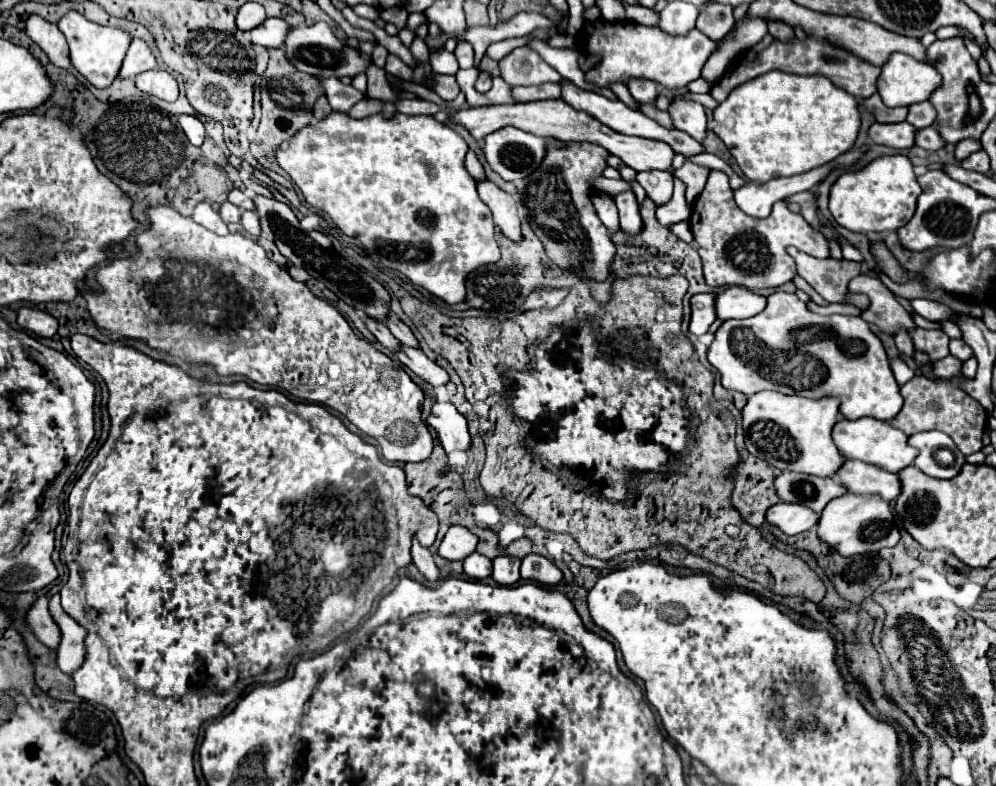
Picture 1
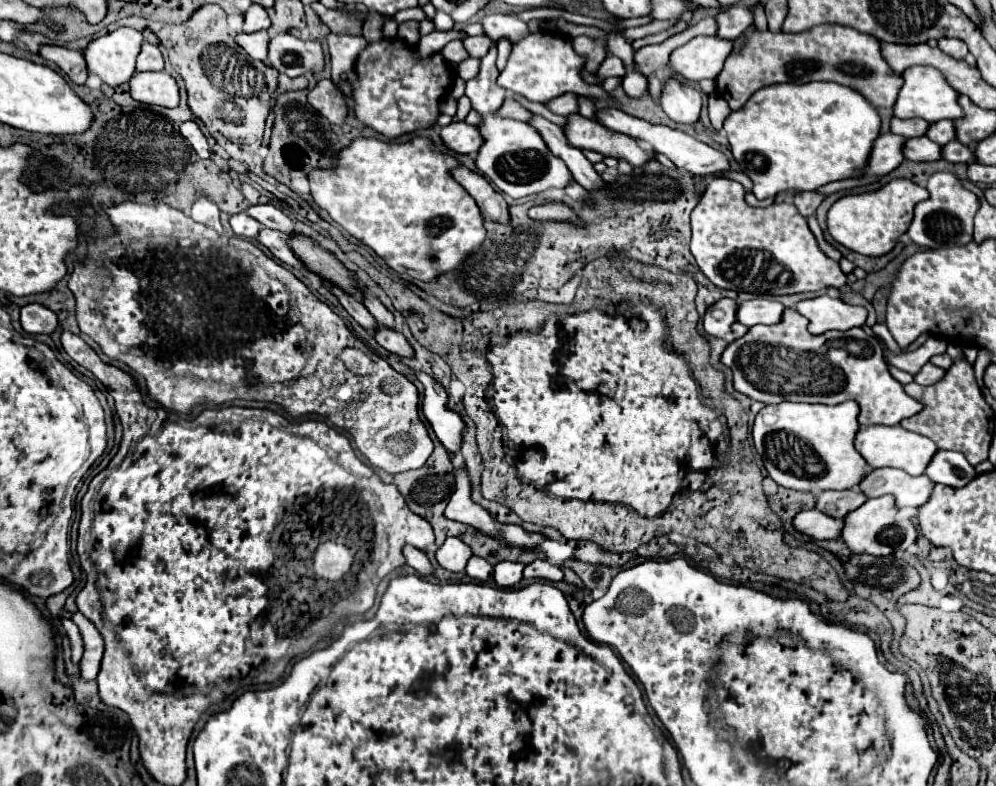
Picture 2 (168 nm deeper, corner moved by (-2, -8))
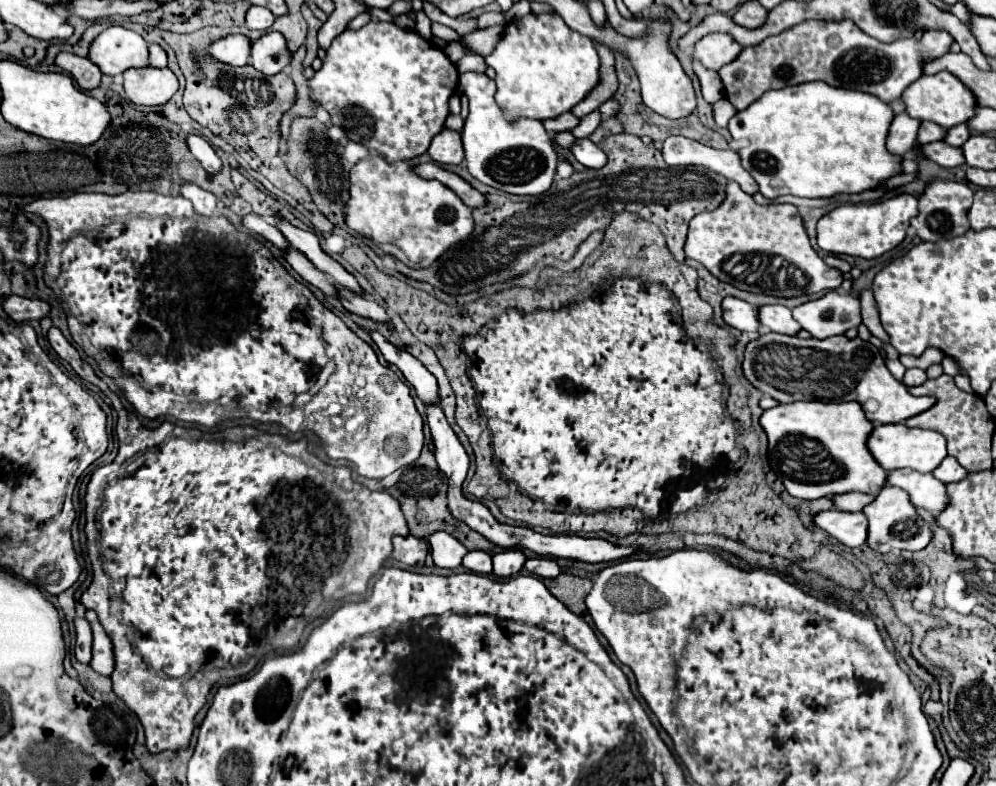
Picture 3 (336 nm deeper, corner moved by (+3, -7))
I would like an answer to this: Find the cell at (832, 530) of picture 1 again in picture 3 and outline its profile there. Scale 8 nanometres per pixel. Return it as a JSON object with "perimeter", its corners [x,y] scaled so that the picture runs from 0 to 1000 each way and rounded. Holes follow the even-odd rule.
{"perimeter":[[[889,620],[877,640],[872,640],[866,648],[866,655],[870,658],[870,693],[881,704],[893,704],[899,698],[913,698],[923,701],[935,688],[933,670],[923,660],[919,645],[911,635],[911,627],[903,620]]]}

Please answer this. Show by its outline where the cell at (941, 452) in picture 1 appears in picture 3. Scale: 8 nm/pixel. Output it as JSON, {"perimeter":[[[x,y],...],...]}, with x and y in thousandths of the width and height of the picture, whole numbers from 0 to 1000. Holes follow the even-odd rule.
{"perimeter":[[[951,579],[945,587],[945,592],[937,599],[937,607],[941,607],[947,615],[961,615],[961,612],[967,612],[971,604],[973,604],[973,599],[955,579]]]}

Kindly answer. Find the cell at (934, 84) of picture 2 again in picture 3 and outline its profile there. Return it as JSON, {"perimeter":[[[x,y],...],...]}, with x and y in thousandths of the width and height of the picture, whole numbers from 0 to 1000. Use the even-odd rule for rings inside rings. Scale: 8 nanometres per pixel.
{"perimeter":[[[943,90],[939,95],[925,95],[919,106],[915,106],[907,116],[905,128],[913,149],[919,149],[925,154],[937,154],[945,162],[957,162],[957,159],[969,156],[971,151],[975,151],[975,144],[979,144],[979,136],[981,136],[977,118],[959,95],[951,90]]]}

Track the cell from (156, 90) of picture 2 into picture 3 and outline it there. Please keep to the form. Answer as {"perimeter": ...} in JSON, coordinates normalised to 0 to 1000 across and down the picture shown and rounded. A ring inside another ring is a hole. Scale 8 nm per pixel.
{"perimeter":[[[130,88],[126,98],[126,121],[136,134],[166,134],[180,113],[172,88]]]}

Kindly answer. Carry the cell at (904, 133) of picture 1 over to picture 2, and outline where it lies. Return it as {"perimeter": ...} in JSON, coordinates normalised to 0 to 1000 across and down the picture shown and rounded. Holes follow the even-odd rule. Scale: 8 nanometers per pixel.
{"perimeter":[[[930,173],[914,176],[908,186],[908,198],[918,206],[938,206],[946,201],[946,186]]]}

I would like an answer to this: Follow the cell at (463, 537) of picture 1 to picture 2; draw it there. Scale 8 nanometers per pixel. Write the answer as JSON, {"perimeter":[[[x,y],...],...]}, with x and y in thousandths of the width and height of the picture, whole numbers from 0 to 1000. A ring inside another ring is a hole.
{"perimeter":[[[448,684],[446,692],[438,700],[440,718],[452,728],[464,728],[472,707],[474,707],[472,695],[468,695],[460,684]]]}

